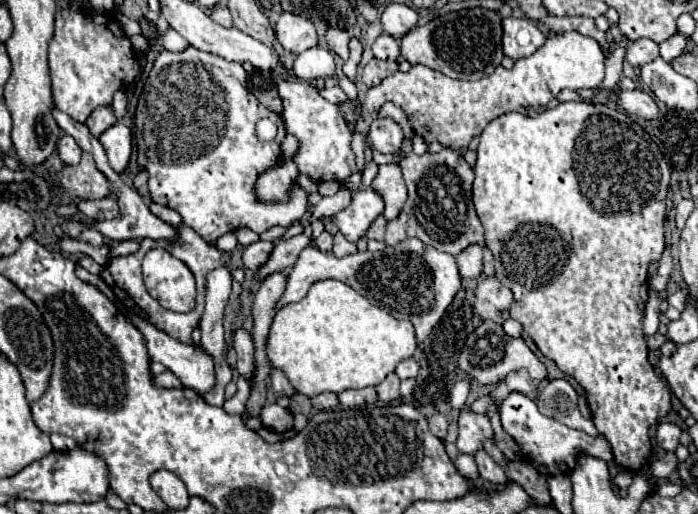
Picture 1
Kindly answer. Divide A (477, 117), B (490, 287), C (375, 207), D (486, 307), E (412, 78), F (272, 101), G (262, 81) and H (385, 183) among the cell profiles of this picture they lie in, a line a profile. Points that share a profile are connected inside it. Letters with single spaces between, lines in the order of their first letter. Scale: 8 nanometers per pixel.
A E
B D
C
F G
H

